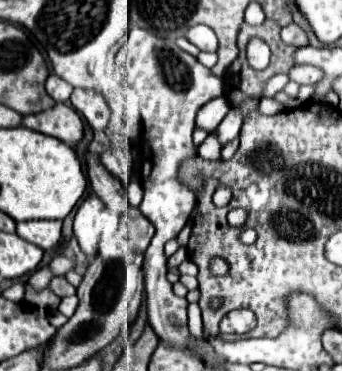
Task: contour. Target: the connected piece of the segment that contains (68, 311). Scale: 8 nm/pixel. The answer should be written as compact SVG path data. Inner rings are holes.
M76 295L66 296L61 298L61 302L58 306L58 311L70 318L76 311L76 308L79 304L79 299Z

